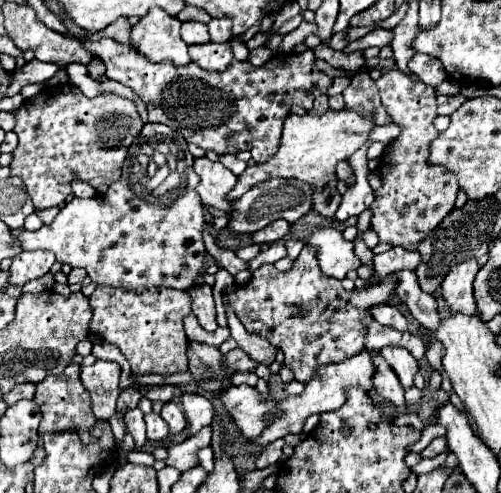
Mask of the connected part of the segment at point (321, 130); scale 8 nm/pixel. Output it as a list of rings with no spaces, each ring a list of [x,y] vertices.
[[[346,107],[340,111],[328,109],[322,115],[304,115],[304,117],[290,115],[290,117],[286,117],[286,123],[284,123],[278,153],[262,165],[246,167],[246,171],[238,177],[238,183],[230,191],[228,197],[230,197],[230,201],[236,201],[252,185],[266,181],[266,179],[272,179],[272,177],[296,177],[296,179],[308,181],[316,187],[312,209],[316,213],[320,213],[322,217],[334,217],[334,213],[342,201],[342,195],[336,189],[336,183],[338,183],[336,165],[342,159],[348,159],[362,145],[366,145],[374,127],[376,127],[374,113],[364,115],[364,113],[358,113],[354,109],[346,109]]]

